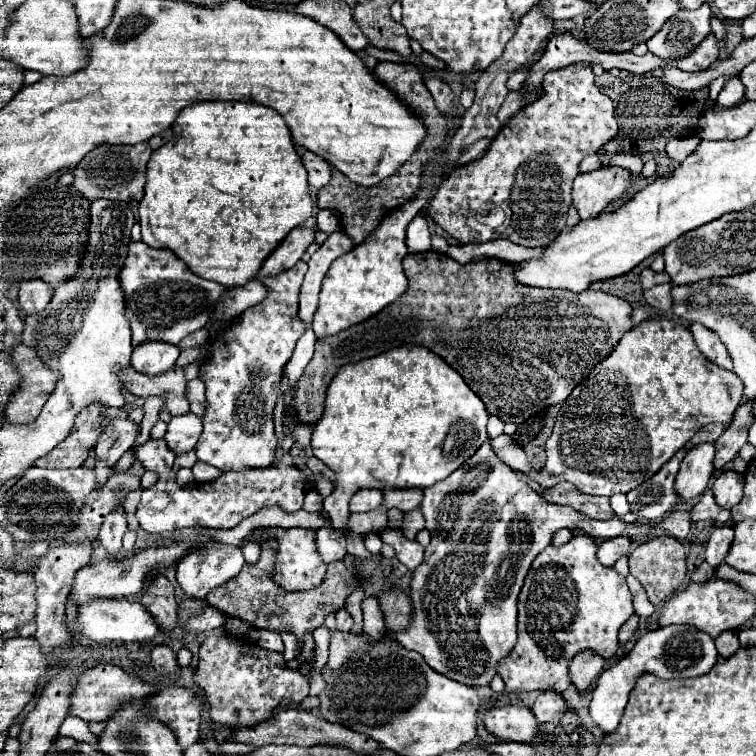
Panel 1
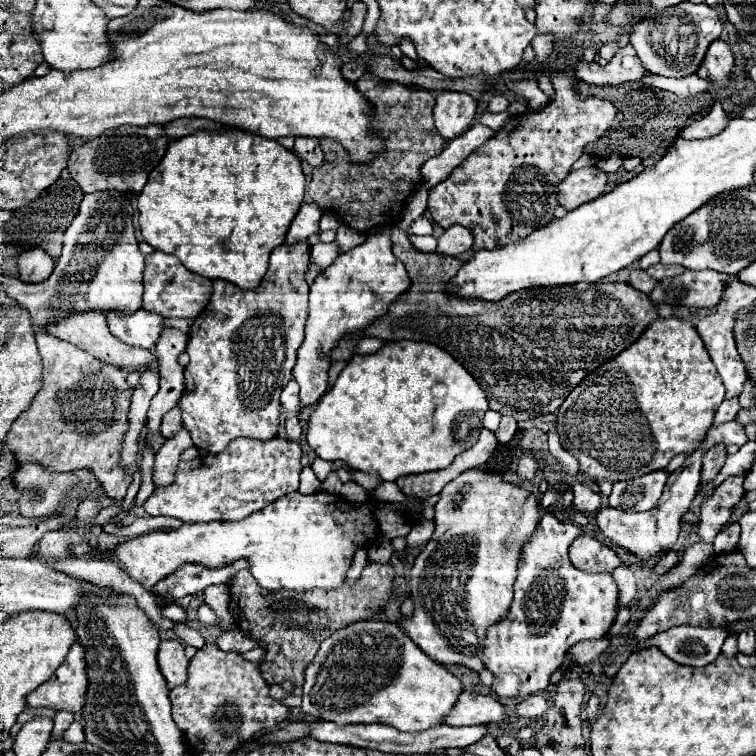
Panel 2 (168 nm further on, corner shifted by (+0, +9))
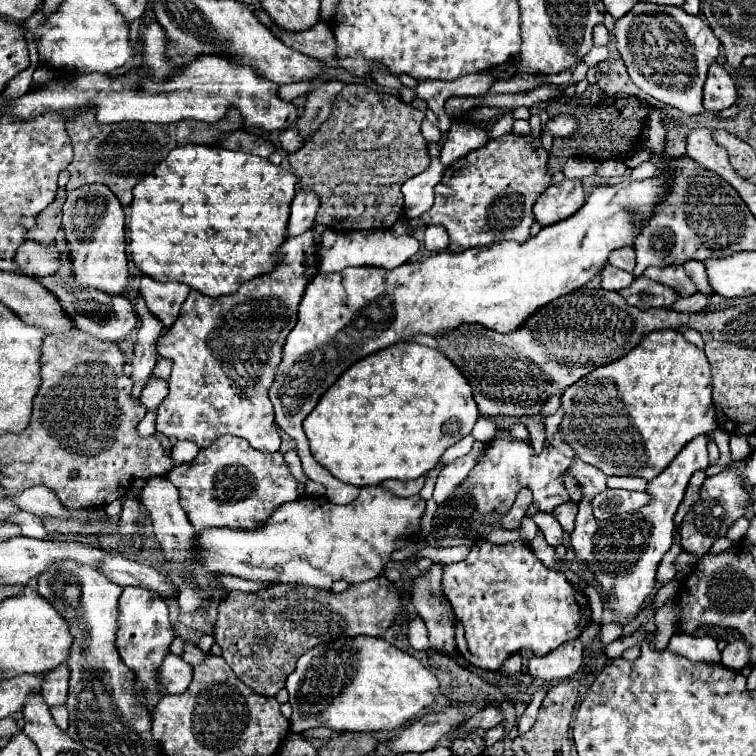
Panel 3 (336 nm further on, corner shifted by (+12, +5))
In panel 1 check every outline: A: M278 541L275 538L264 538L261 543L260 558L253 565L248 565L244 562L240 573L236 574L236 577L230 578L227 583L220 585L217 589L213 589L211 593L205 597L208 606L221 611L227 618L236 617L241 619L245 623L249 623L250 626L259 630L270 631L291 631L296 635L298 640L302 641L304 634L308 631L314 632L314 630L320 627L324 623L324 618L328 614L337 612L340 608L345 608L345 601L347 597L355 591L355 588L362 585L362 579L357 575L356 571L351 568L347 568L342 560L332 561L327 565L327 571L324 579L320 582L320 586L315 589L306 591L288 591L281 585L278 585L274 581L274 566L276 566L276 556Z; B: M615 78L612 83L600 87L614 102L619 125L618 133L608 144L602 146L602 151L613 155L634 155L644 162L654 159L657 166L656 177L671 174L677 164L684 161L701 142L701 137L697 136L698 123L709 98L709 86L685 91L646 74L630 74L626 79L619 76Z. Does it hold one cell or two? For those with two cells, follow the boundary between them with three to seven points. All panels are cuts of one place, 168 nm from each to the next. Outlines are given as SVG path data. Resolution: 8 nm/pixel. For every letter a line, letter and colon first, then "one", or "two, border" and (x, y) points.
A: one
B: two, border (696, 136), (675, 137), (665, 145), (665, 153), (677, 163)

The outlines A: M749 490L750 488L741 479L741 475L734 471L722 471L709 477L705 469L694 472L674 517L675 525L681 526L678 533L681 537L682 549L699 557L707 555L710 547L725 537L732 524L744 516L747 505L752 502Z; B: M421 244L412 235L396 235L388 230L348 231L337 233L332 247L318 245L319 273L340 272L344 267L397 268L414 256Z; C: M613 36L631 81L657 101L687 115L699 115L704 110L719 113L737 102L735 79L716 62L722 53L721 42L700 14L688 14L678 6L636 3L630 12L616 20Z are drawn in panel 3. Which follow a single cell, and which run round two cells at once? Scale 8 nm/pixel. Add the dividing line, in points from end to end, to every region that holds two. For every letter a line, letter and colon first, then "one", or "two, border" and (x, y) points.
A: two, border (706, 476), (700, 486), (697, 500), (687, 510), (680, 525)
B: one
C: two, border (715, 60), (708, 67), (702, 86), (702, 106), (705, 109)

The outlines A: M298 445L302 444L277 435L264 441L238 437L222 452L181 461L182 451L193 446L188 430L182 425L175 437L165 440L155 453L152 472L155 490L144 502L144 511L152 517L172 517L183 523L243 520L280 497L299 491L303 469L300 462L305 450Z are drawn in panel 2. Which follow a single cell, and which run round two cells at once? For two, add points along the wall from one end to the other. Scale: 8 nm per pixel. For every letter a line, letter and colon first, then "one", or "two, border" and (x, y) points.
A: two, border (181, 461), (176, 468), (173, 482), (155, 489)

